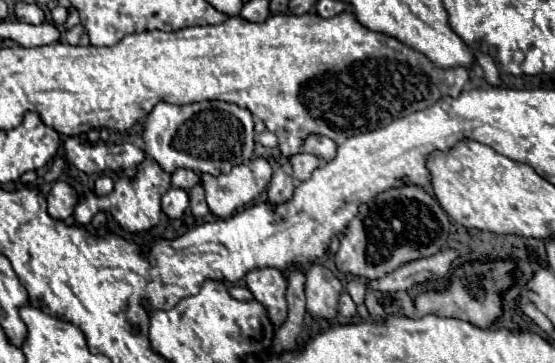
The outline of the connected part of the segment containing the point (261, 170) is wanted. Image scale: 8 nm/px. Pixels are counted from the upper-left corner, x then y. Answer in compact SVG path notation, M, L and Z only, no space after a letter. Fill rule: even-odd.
M256 157L248 163L236 165L230 173L222 173L220 177L200 175L210 211L218 217L230 217L236 209L246 207L266 191L272 173L272 163L264 157Z

